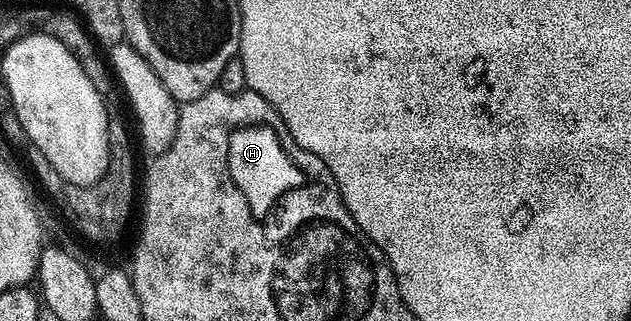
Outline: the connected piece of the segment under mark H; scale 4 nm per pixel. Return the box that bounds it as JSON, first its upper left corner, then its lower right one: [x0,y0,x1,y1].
[231,130,335,202]

